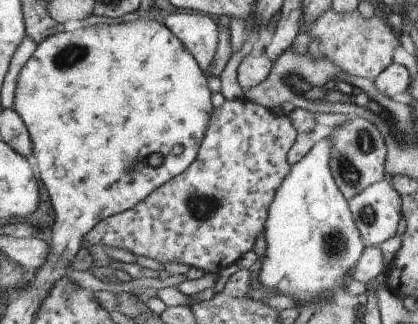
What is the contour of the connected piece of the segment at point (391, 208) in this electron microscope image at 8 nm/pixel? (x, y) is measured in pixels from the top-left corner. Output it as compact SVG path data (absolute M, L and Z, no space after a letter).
M384 178L353 195L348 207L365 246L377 247L397 232L401 198Z

